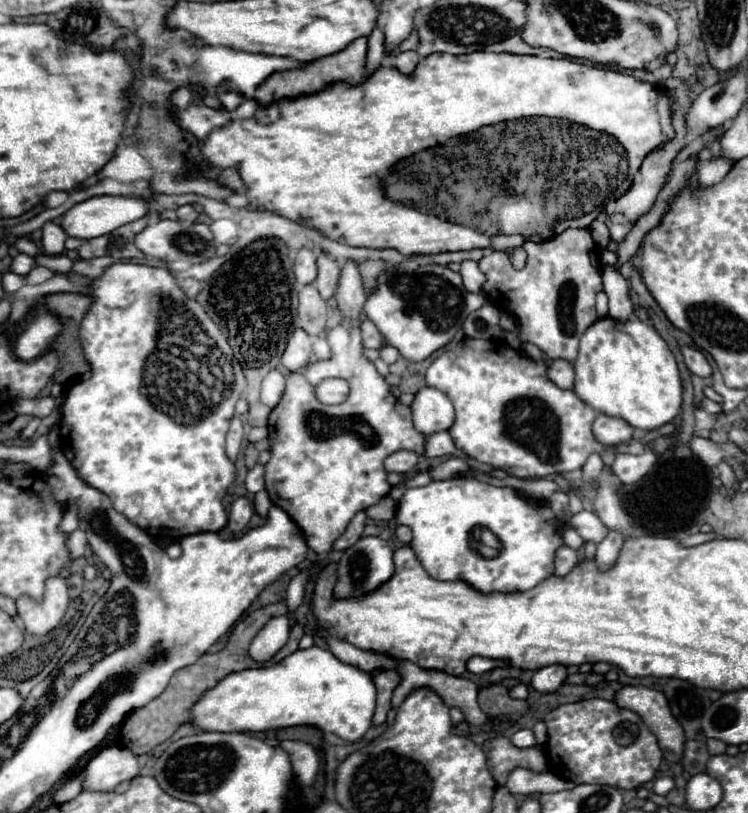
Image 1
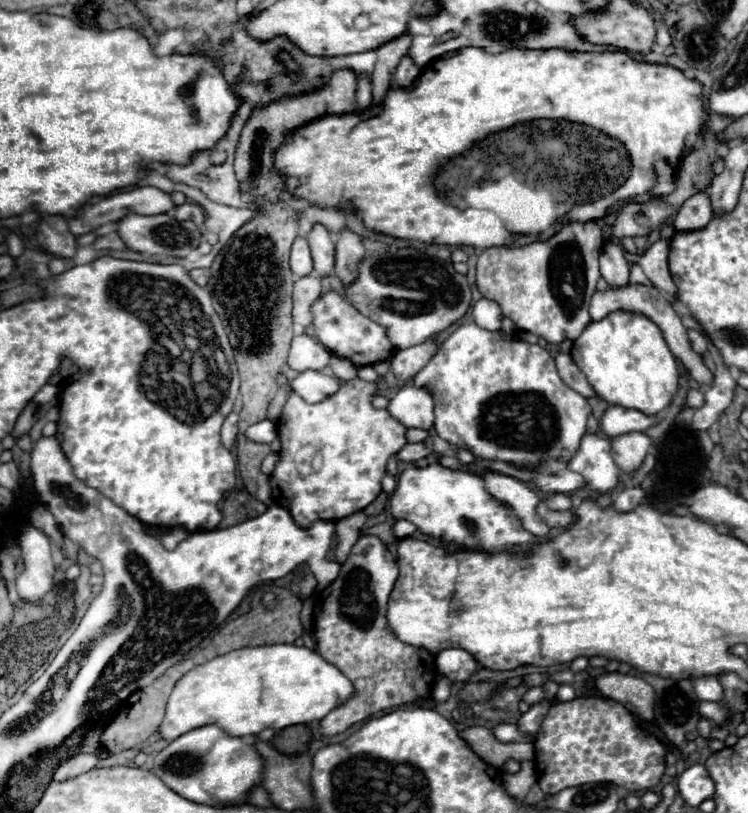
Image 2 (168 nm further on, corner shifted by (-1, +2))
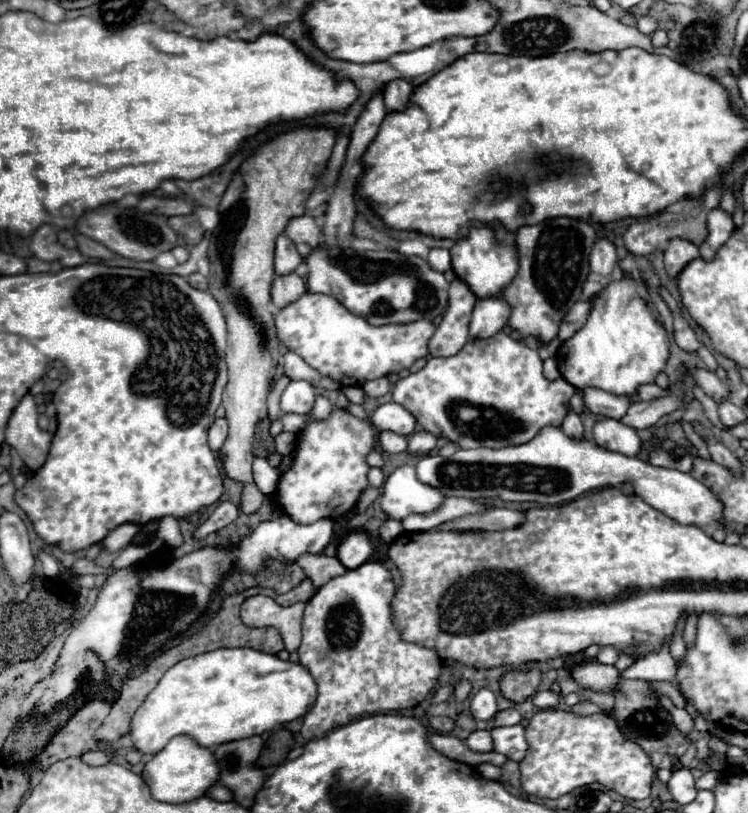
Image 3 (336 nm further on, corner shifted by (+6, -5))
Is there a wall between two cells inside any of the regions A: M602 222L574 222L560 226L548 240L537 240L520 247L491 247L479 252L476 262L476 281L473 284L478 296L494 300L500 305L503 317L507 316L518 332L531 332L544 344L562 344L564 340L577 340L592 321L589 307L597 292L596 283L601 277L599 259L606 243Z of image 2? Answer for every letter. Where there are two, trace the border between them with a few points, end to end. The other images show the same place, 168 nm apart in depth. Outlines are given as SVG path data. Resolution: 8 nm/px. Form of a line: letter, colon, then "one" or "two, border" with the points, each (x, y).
A: one

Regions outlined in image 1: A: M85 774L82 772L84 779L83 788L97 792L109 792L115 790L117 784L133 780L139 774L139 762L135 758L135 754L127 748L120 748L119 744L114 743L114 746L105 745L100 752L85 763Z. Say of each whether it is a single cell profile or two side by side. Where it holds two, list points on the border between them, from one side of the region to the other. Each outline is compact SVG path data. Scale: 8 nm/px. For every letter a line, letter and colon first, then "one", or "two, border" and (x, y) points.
A: one

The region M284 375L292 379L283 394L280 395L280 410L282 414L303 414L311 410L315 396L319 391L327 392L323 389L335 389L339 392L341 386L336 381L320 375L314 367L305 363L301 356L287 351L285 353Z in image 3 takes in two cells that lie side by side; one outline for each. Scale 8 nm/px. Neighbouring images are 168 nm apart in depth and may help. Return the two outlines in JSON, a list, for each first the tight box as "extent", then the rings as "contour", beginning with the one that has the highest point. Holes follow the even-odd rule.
[{"extent":[281,351,341,392],"contour":[[[283,351],[283,354],[285,355],[285,365],[281,366],[285,367],[284,375],[289,377],[289,379],[311,383],[313,387],[321,392],[327,392],[323,389],[335,389],[336,392],[339,392],[341,388],[339,383],[332,381],[324,375],[320,375],[319,371],[316,371],[314,367],[310,367],[305,363],[305,360],[297,355],[297,352],[287,351],[285,353]]]},{"extent":[280,380,317,414],"contour":[[[292,380],[283,394],[280,395],[280,410],[282,414],[303,414],[311,410],[317,388],[311,383],[303,382],[302,380]]]}]

